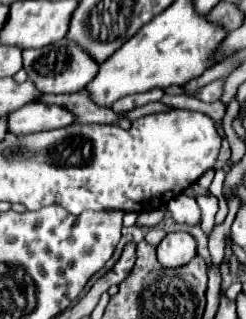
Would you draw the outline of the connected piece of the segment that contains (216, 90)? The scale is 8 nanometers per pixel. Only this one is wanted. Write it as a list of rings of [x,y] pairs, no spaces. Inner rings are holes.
[[[227,78],[213,80],[211,84],[203,86],[203,88],[201,88],[201,90],[195,94],[195,98],[203,100],[203,102],[217,102],[217,100],[221,100],[221,96],[223,96],[223,86],[225,86],[225,80],[227,80]]]

